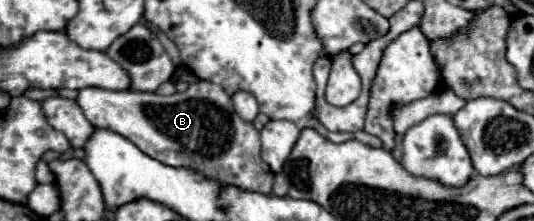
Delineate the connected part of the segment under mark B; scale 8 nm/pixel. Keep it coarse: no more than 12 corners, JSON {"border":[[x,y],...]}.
{"border":[[220,85],[84,87],[94,127],[166,165],[272,193],[260,133]]}

